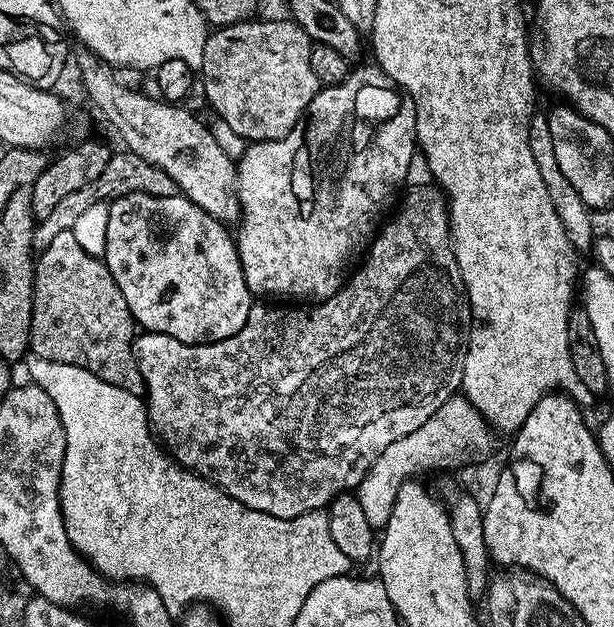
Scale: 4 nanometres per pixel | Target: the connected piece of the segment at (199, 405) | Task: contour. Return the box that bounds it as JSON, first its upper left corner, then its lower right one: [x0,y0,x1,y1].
[134,185,466,519]

